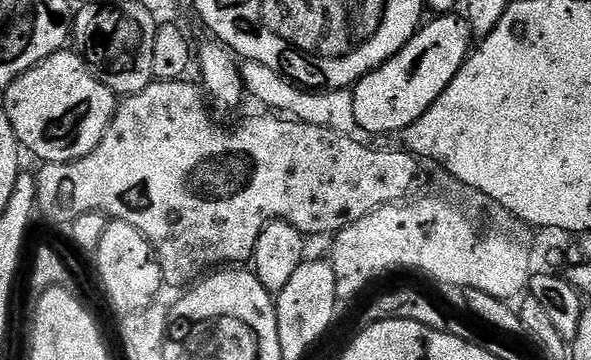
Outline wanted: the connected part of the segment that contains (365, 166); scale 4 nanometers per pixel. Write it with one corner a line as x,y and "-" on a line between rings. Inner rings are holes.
185,79
159,80
149,84
137,96
125,97
119,103
117,112
114,113
110,129
104,134
100,146
96,146
96,150
92,150
92,154
67,164
43,163
41,165
42,169
37,169
36,172
38,182
37,211
40,213
40,216
43,216
46,220
51,220
54,224
62,224
62,226
69,225
71,220
80,218
80,214
88,214
89,212
101,212
115,220
128,222
132,226
136,226
136,230
140,230
140,234
144,234
144,238
148,238
148,242
152,246
154,256
157,258
158,265
162,271
163,281
167,285
182,284
181,286
190,286
207,270
214,270
222,265
245,265
253,257
256,250
256,238
260,238
264,226
268,226
274,220
288,222
292,226
296,226
296,230
300,230
310,238
326,235
329,237
331,234
344,230
352,222
360,222
360,218
372,214
386,204
397,204
413,197
415,195
413,192
417,190
418,183
422,180
423,165
419,163
411,152
405,150
399,150
399,152
377,152
376,149
369,148
366,144
361,144
358,138
354,136
345,136
336,130
312,126
302,120
283,118
278,114
262,114
266,116
254,116
251,120
246,120
243,124
236,125
234,129
217,128
213,120
215,117
208,107
208,101
203,89
197,83
194,83
195,85
186,83

